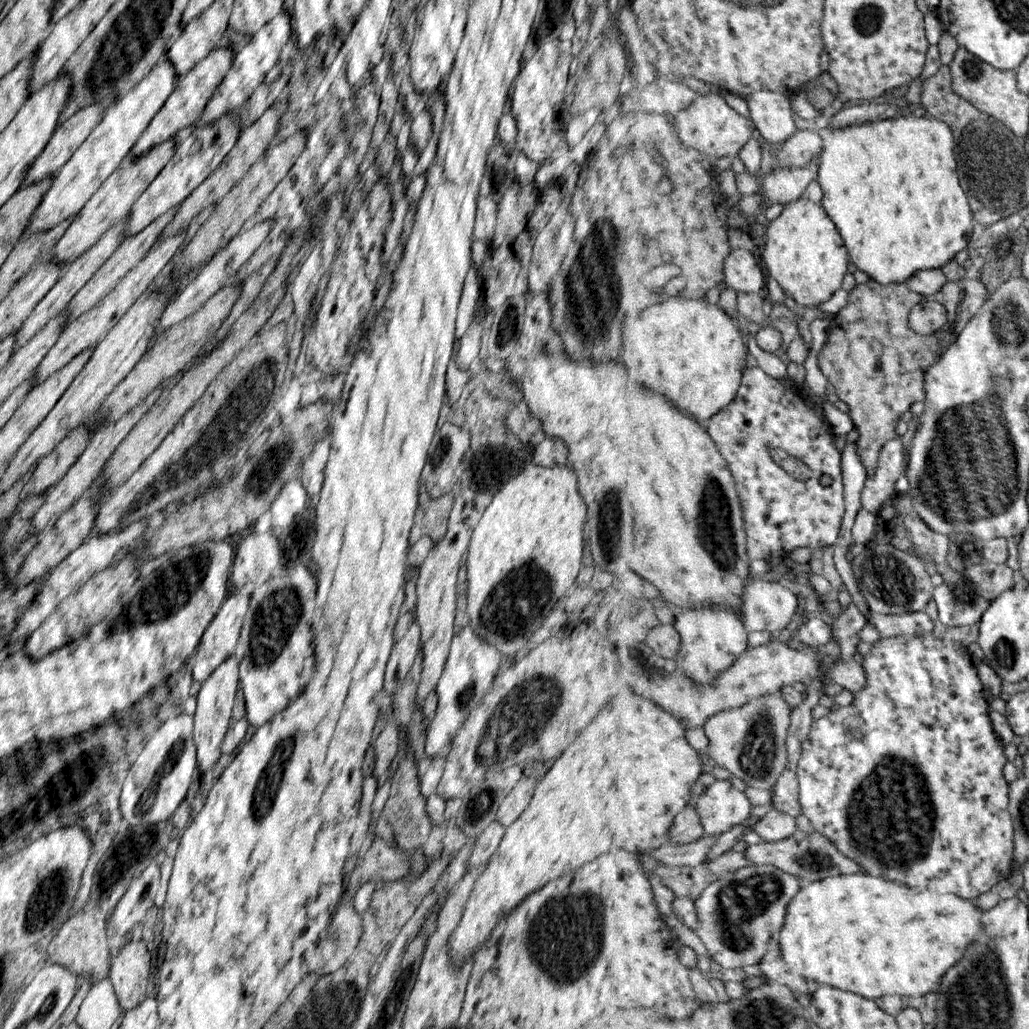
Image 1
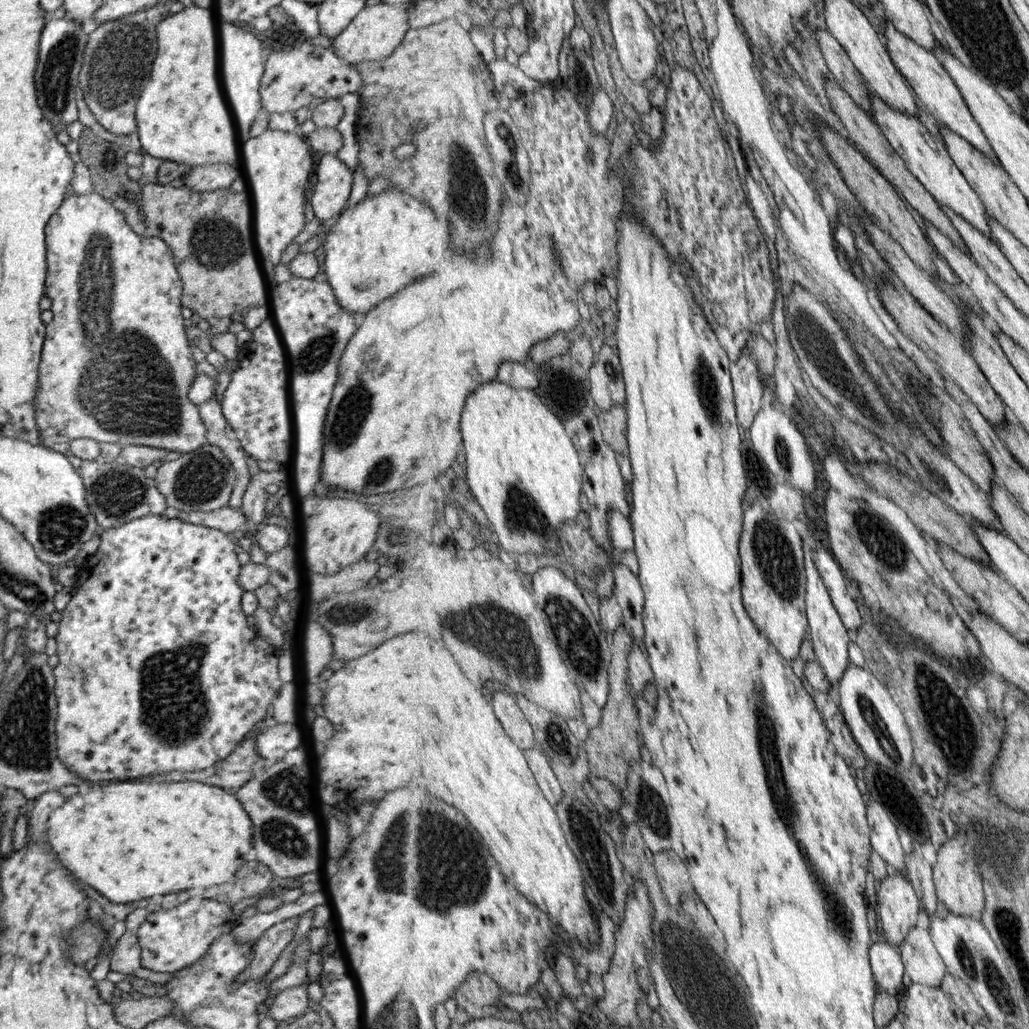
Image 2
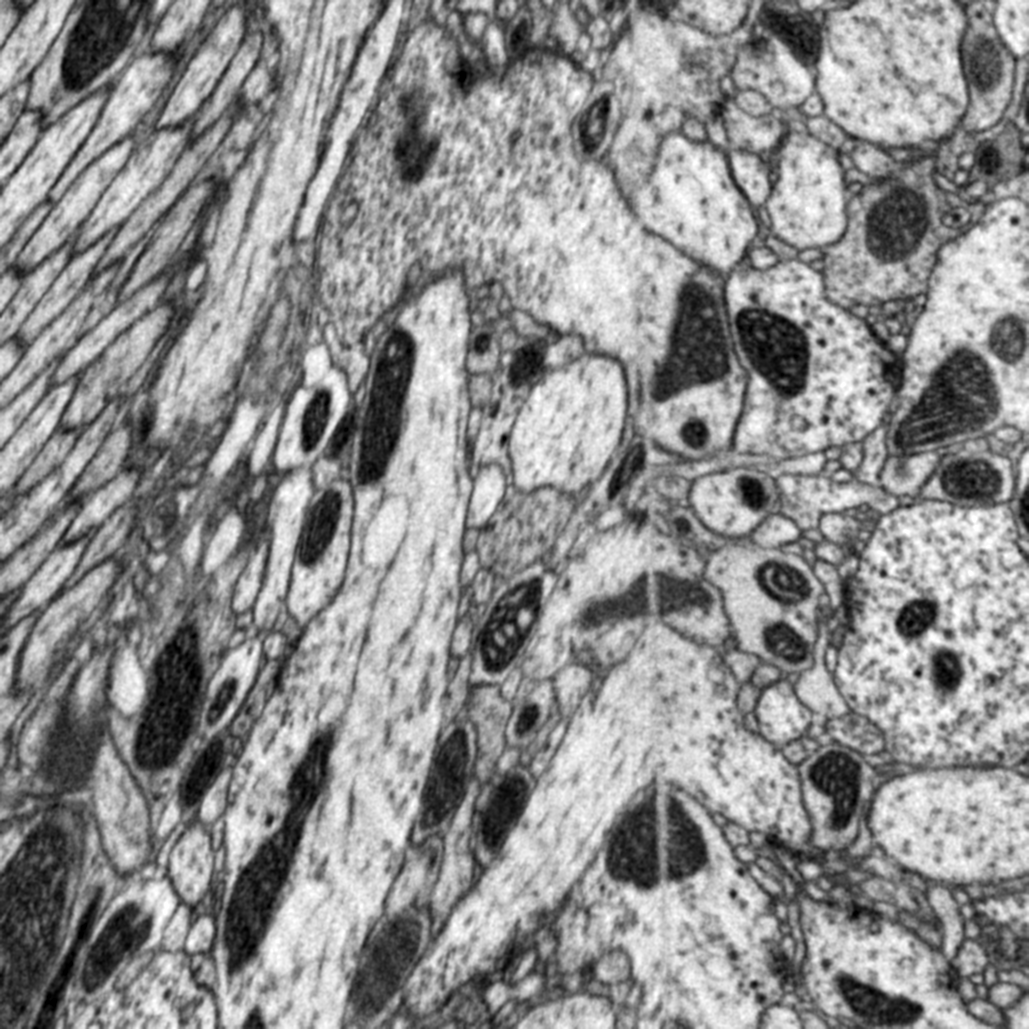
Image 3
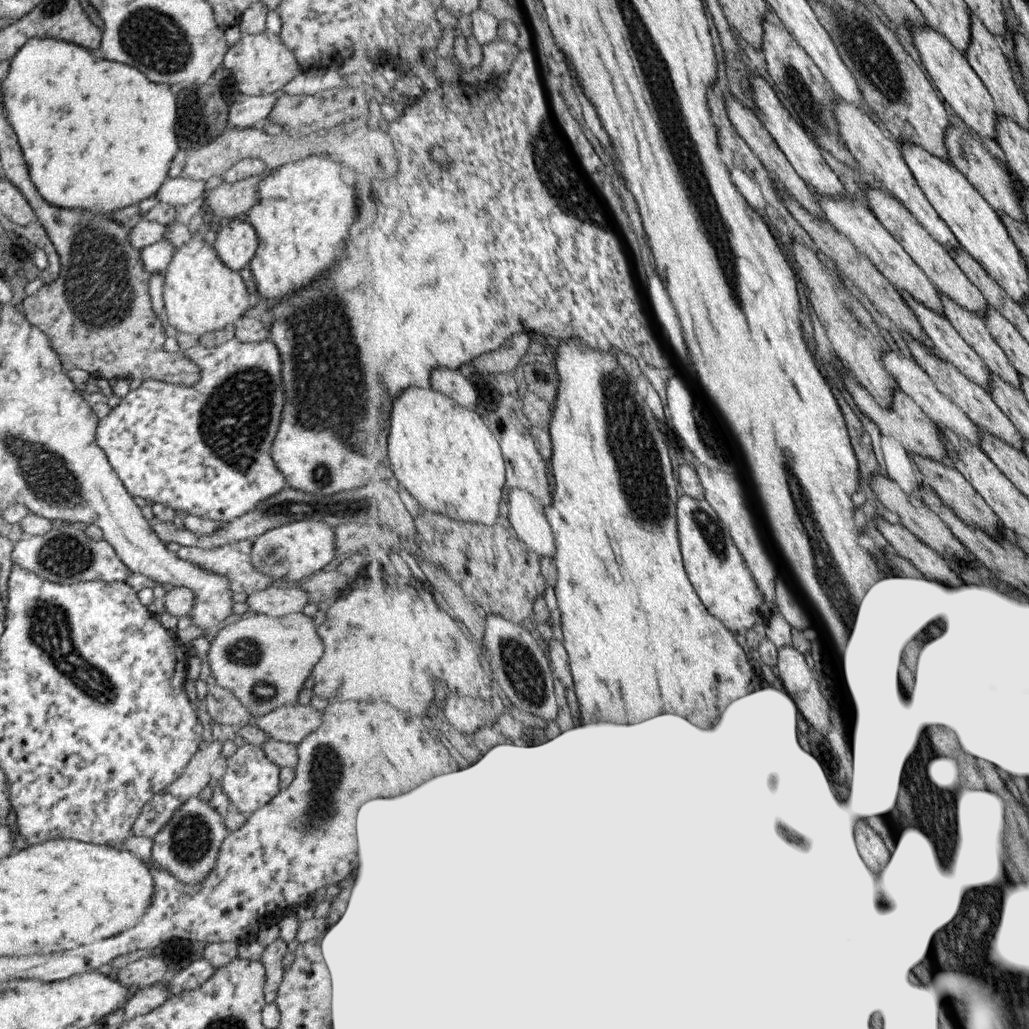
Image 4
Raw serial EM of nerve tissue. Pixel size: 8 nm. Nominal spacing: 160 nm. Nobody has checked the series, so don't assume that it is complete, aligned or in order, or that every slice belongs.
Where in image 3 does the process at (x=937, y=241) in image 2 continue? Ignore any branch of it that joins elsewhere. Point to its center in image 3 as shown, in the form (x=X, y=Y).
(x=61, y=335)

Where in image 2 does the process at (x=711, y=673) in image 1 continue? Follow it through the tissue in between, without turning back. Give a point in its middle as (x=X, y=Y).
(x=335, y=533)

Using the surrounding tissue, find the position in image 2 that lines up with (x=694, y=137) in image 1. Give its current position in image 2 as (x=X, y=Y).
(x=393, y=64)

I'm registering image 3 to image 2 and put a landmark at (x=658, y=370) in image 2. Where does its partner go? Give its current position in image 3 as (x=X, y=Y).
(x=426, y=359)

